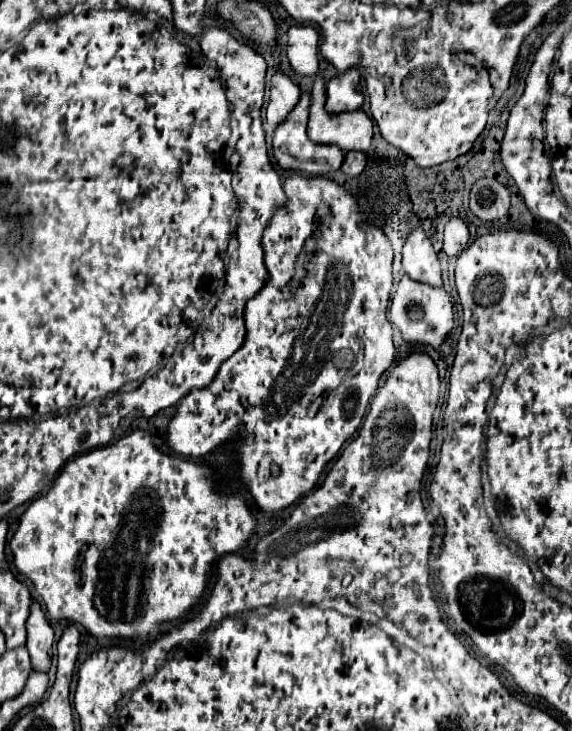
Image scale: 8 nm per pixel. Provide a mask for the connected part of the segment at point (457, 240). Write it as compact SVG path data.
M450 219L444 227L444 251L448 257L456 257L468 245L470 231L464 219Z

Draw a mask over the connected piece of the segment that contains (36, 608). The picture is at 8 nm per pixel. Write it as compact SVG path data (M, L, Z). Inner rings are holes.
M34 601L30 607L30 617L26 621L26 647L32 657L32 669L48 671L52 659L52 643L54 643L54 629L46 621L42 607Z

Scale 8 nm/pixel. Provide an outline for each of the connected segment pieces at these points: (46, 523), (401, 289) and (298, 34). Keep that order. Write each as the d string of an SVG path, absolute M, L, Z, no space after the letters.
M134 431L134 433L118 439L112 445L98 447L74 461L68 461L64 465L62 473L50 485L50 489L44 495L40 495L38 499L34 499L30 503L30 507L24 511L24 515L20 517L18 531L14 533L14 537L10 541L10 549L14 553L16 569L34 583L34 589L42 597L46 611L52 619L68 619L68 621L80 625L82 629L86 629L88 633L106 637L110 641L124 639L128 643L134 641L136 645L140 645L140 643L152 641L160 633L160 627L164 623L188 619L190 609L200 601L200 597L206 589L206 575L210 573L210 569L216 565L216 561L222 555L242 551L242 547L250 539L254 527L256 527L256 521L254 521L248 505L244 503L244 499L240 499L238 495L220 495L214 489L214 481L212 481L212 473L210 473L208 465L196 465L196 463L186 461L182 457L164 455L154 447L152 437L146 431Z
M404 275L390 305L390 321L398 325L406 341L424 343L436 349L444 343L444 339L448 337L454 325L454 309L452 309L450 295L444 291L444 287L432 287L426 283L418 283L410 279L408 275Z
M294 25L288 31L288 59L298 75L318 73L318 31L310 25Z

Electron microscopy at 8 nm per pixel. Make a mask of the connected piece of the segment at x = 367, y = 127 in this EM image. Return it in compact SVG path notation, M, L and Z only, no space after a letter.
M316 75L308 119L308 137L312 137L314 143L338 145L342 151L368 151L372 129L374 121L362 109L344 111L338 115L328 113L324 109L324 79Z

